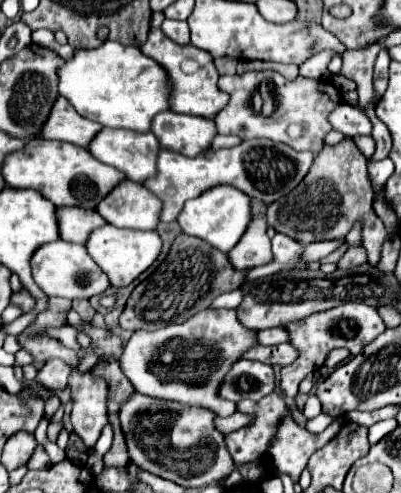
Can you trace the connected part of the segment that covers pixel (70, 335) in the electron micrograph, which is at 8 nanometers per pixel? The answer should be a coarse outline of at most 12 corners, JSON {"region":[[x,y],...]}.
{"region":[[69,325],[47,329],[49,337],[69,349],[81,349],[75,341],[77,331]]}

